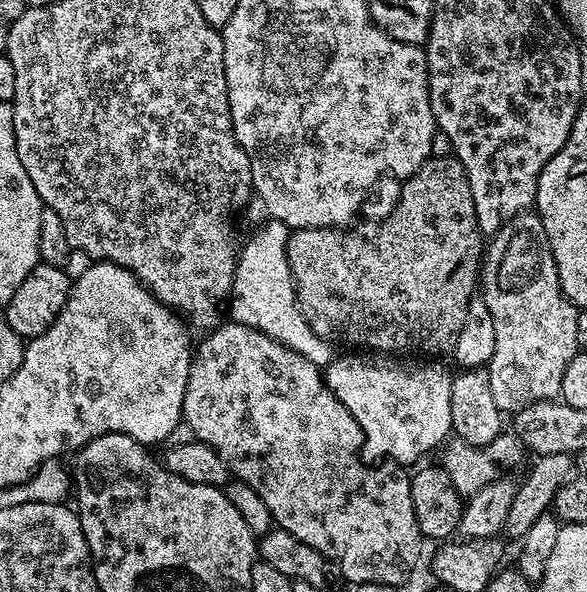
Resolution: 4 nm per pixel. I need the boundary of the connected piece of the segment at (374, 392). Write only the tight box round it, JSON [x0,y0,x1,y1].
[325,351,453,467]

